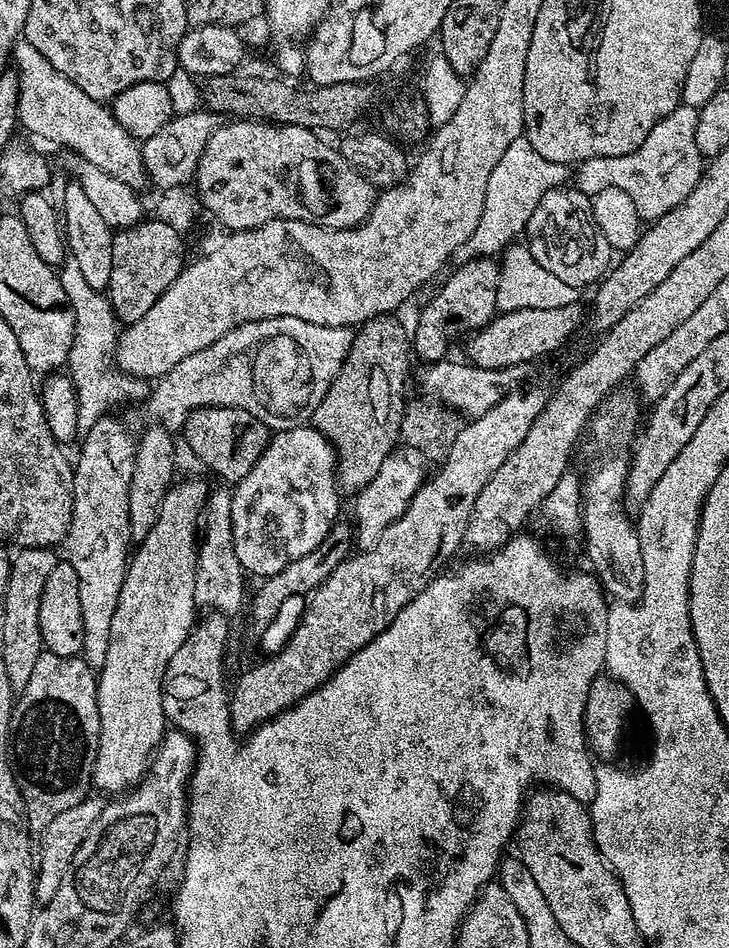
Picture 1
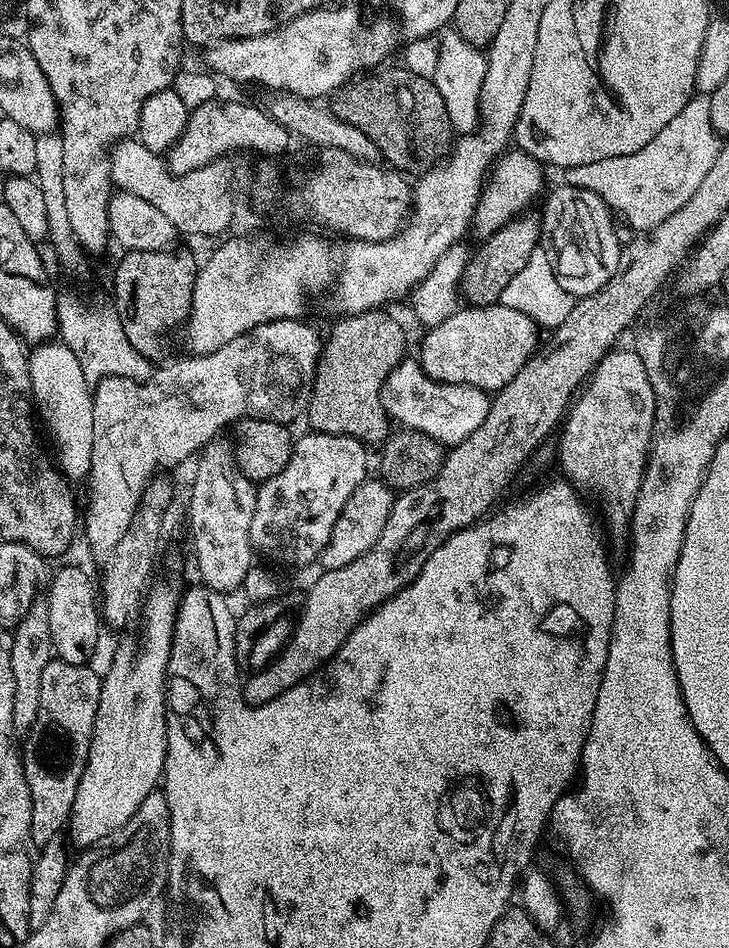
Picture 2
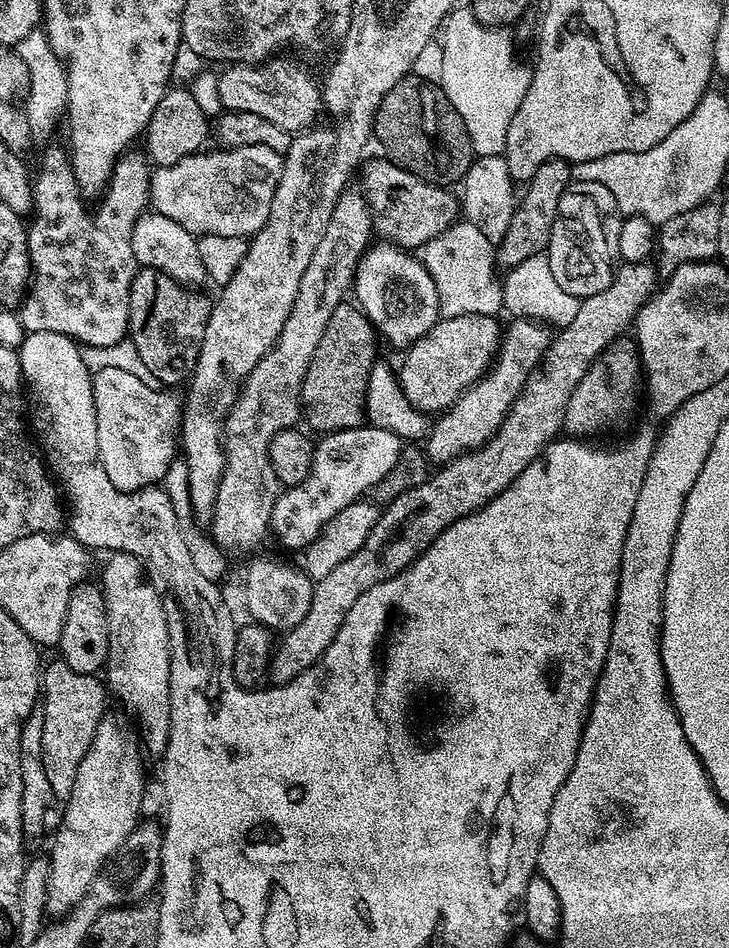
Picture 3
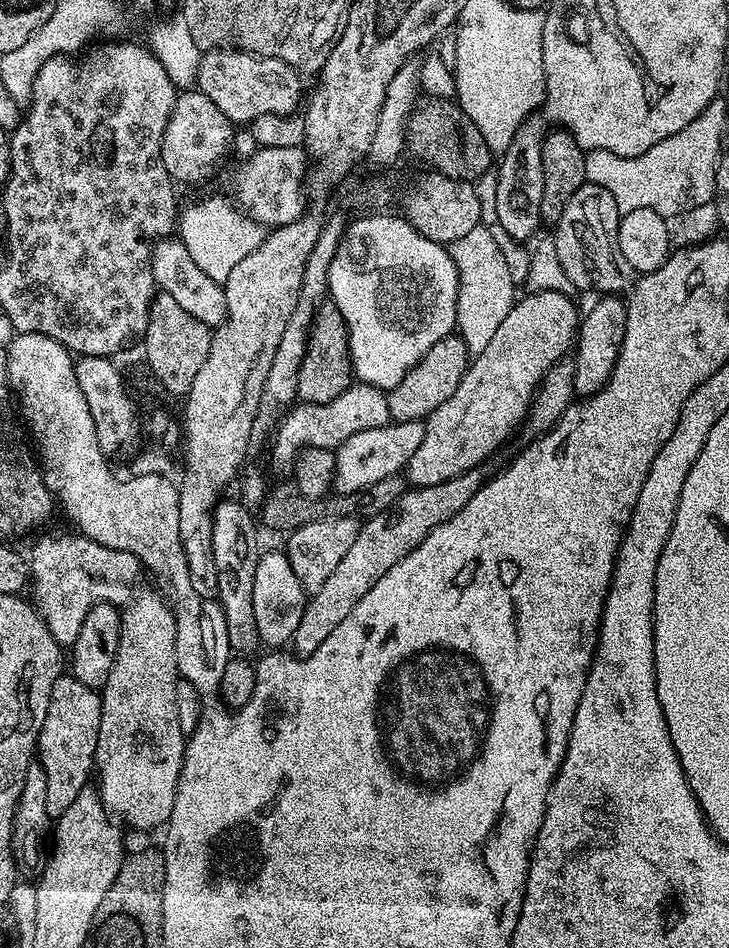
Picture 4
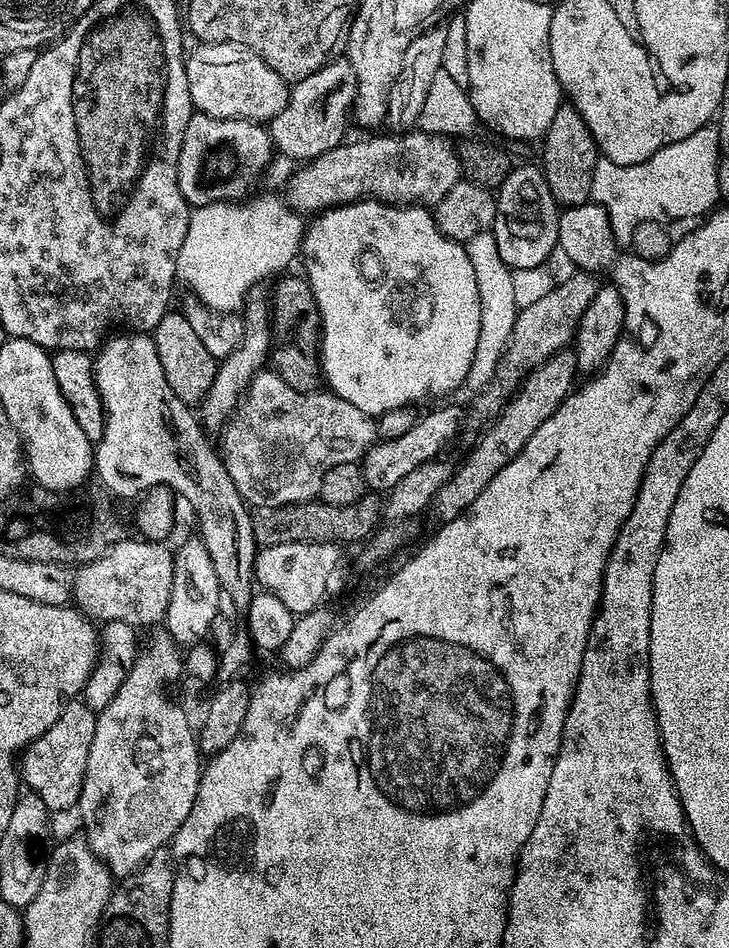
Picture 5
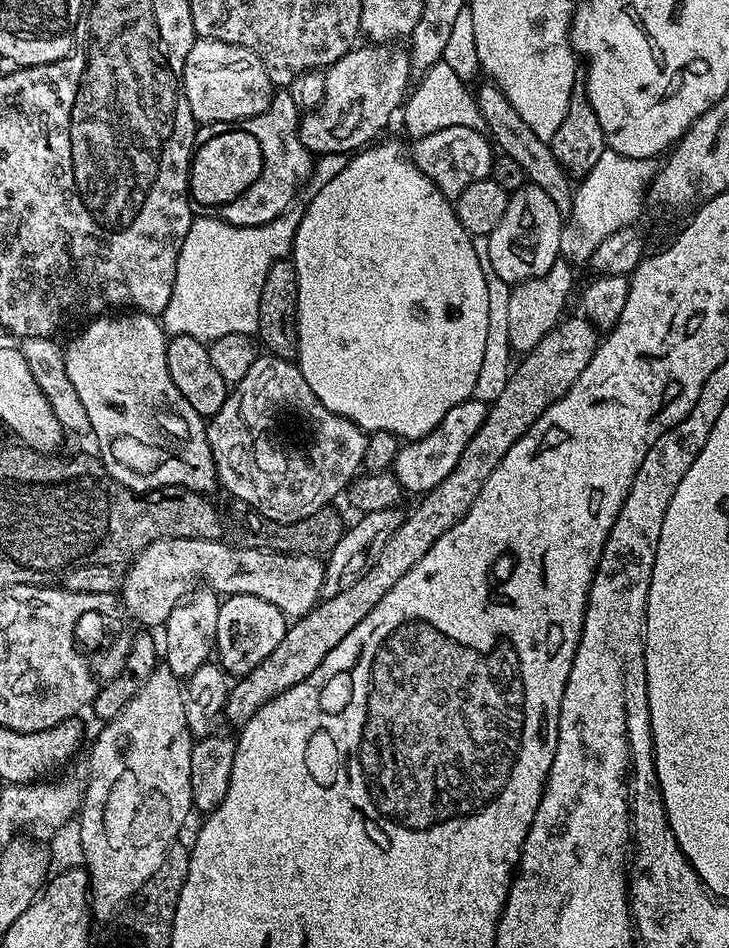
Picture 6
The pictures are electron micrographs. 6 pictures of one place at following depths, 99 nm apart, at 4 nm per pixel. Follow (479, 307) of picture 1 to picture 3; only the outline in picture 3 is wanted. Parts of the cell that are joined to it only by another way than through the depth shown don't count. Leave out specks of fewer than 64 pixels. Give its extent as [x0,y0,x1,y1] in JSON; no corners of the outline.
[495,160,573,270]

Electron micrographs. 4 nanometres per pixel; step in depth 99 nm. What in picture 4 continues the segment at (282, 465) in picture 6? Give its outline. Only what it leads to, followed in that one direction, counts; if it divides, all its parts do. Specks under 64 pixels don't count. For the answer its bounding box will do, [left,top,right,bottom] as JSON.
[275,383,390,461]

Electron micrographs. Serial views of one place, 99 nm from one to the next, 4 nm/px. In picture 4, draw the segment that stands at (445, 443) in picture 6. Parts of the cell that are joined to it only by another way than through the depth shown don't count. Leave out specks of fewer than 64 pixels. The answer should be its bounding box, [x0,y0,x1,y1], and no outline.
[334,420,424,494]

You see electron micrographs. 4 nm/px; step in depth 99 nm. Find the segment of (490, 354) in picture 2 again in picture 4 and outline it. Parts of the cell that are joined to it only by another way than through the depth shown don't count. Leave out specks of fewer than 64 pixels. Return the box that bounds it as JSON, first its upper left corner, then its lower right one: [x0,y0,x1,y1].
[387,334,469,424]

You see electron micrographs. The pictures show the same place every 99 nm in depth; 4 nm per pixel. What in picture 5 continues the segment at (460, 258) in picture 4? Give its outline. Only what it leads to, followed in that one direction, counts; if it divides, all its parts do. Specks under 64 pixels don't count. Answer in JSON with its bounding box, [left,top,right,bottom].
[464,230,519,394]

